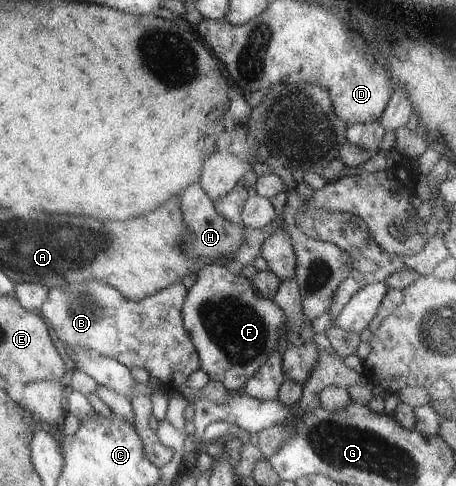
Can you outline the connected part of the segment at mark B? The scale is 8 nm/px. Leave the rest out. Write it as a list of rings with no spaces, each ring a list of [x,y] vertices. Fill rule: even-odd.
[[[87,282],[85,284],[71,284],[71,286],[61,286],[61,288],[51,287],[48,289],[46,301],[41,304],[38,312],[45,318],[45,322],[51,326],[56,338],[59,338],[63,346],[67,348],[71,345],[79,345],[86,349],[97,351],[103,356],[112,358],[123,364],[128,369],[143,368],[148,376],[153,376],[159,380],[161,387],[171,391],[185,391],[187,377],[199,369],[199,359],[192,345],[190,336],[186,328],[183,328],[179,308],[186,295],[185,286],[171,284],[155,294],[150,294],[147,298],[131,300],[123,298],[113,288],[101,286],[97,282]]]

